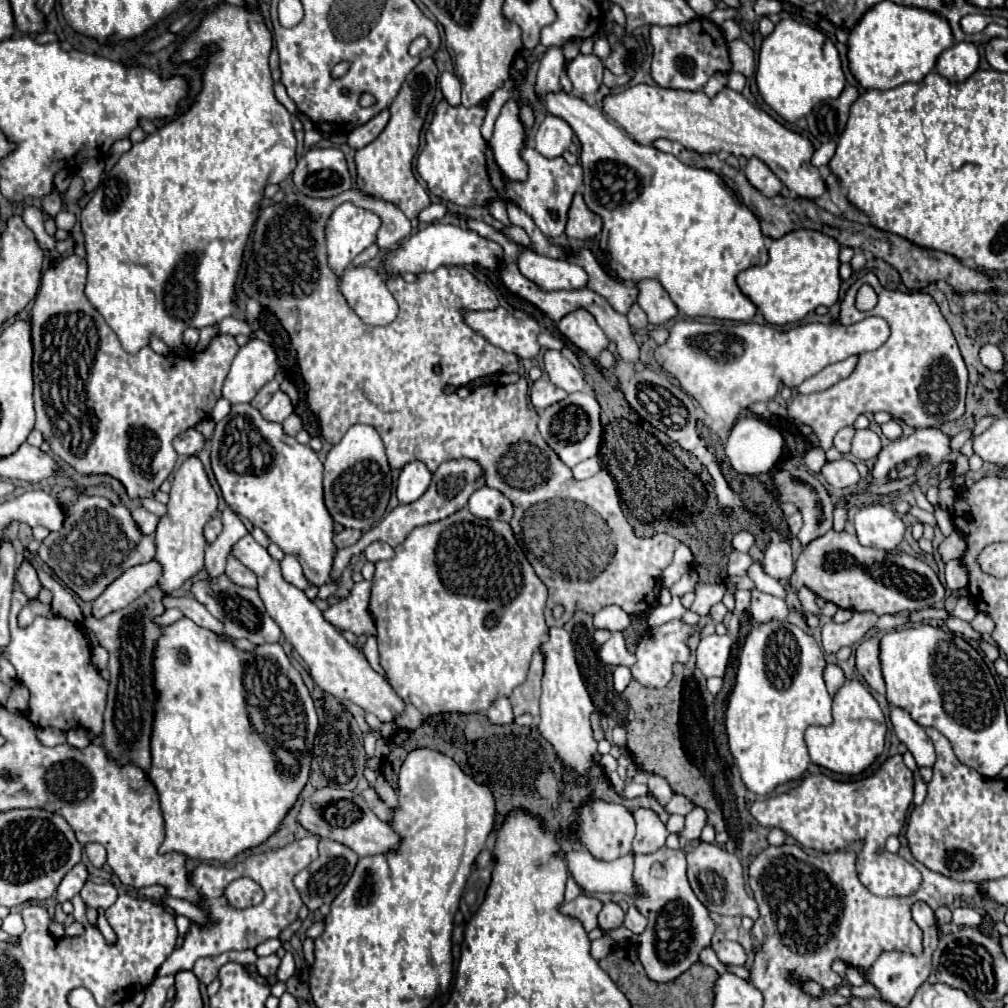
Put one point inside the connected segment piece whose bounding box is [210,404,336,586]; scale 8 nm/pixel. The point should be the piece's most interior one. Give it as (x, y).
(273, 480)

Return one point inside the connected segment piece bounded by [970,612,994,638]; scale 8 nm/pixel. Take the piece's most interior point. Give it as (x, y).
(982, 623)

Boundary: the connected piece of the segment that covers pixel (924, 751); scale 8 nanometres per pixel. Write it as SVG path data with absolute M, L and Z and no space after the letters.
M890 706L890 720L892 720L896 736L900 738L900 742L904 742L908 746L916 764L934 766L934 762L936 762L934 746L932 746L932 740L928 740L928 734L924 732L924 728L920 724L916 724L912 720L912 716L908 716L908 712L904 712L904 708L898 708L898 706Z

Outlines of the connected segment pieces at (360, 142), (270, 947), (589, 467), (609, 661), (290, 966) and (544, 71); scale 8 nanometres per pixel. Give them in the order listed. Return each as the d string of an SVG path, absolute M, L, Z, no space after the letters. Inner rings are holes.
M384 110L378 116L374 116L370 122L354 128L348 134L348 146L352 146L352 148L358 150L358 148L364 148L366 144L370 144L384 130L384 126L388 124L388 116L390 116L388 110Z
M272 938L272 940L262 942L254 952L256 952L258 956L268 956L268 954L274 954L274 952L280 948L280 944L282 944L280 938Z
M588 458L584 462L580 462L578 466L572 468L572 474L576 480L584 480L590 478L592 474L596 474L600 470L600 458Z
M612 632L610 640L606 640L600 646L598 656L604 665L620 666L620 664L630 664L630 654L626 650L622 632Z
M286 952L281 959L280 966L276 973L278 981L287 981L294 974L295 969L296 965L293 955L290 952Z
M550 46L546 54L540 60L538 68L538 80L536 80L536 94L544 96L546 92L558 92L560 90L560 72L564 68L564 56L560 46Z

